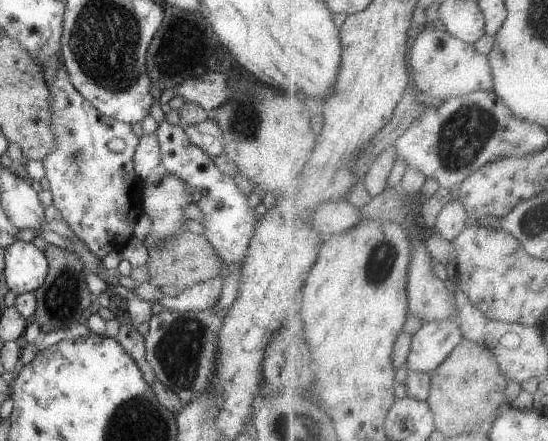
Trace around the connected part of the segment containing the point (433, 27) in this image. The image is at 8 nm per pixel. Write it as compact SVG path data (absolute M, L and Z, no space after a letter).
M441 22L427 23L425 26L410 51L413 83L419 90L442 100L462 97L475 91L496 90L496 76L490 55L483 54L476 45L455 36Z

